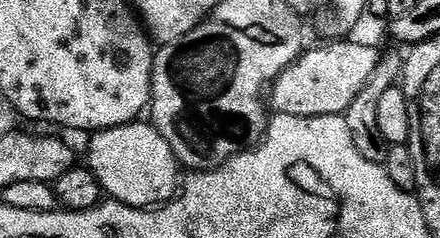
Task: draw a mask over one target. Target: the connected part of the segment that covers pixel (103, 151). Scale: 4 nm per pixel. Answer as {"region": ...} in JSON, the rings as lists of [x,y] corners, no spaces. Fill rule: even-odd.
{"region":[[[131,123],[115,129],[99,129],[90,141],[88,168],[94,172],[103,194],[111,201],[147,211],[173,201],[180,192],[180,166],[170,144],[153,124]]]}

